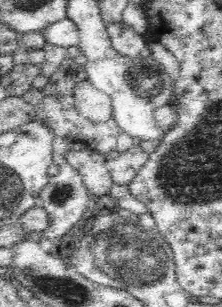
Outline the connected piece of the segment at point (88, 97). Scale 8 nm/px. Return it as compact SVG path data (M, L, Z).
M86 80L76 84L70 98L75 109L96 124L108 122L113 118L111 96L97 90Z

